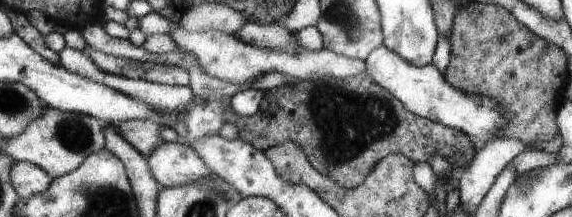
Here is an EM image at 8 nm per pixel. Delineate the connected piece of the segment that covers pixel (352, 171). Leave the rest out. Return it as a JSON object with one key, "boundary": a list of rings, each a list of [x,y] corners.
{"boundary":[[[367,72],[339,81],[285,84],[273,88],[266,100],[266,109],[237,117],[237,121],[227,111],[227,123],[237,127],[238,137],[263,153],[271,146],[294,141],[303,147],[314,168],[346,188],[361,186],[389,154],[408,156],[416,163],[428,163],[431,156],[441,156],[450,164],[458,164],[462,171],[470,166],[476,154],[467,134],[408,110]]]}

